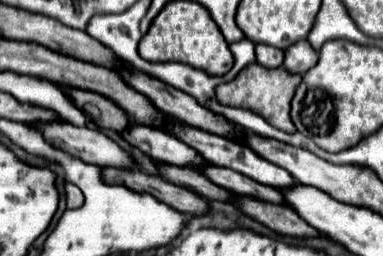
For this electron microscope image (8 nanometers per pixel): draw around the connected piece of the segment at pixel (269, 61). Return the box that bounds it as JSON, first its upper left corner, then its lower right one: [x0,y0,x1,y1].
[255,44,283,68]

